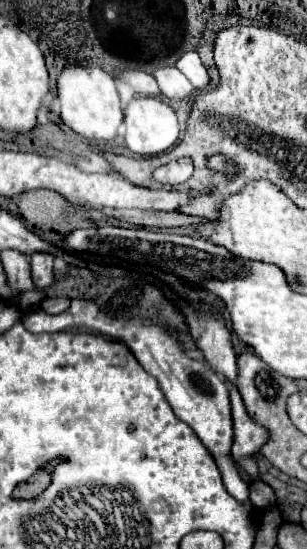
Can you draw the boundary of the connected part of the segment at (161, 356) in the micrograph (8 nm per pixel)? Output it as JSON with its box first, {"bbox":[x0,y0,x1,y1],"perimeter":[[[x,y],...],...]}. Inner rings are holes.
{"bbox":[23,300,249,502],"perimeter":[[[71,300],[71,306],[57,316],[51,316],[43,312],[41,308],[35,308],[23,316],[23,324],[29,332],[63,332],[71,328],[83,328],[89,332],[101,332],[109,334],[115,338],[121,338],[135,354],[139,364],[145,368],[147,374],[151,374],[157,382],[161,392],[165,394],[165,400],[171,404],[173,412],[187,422],[195,434],[203,440],[203,444],[209,448],[213,454],[221,474],[223,474],[223,484],[227,492],[237,500],[237,502],[247,502],[249,500],[249,486],[243,486],[243,480],[239,478],[233,460],[229,458],[231,452],[231,442],[233,442],[233,422],[231,422],[231,404],[229,404],[229,392],[225,386],[225,380],[217,376],[207,364],[201,364],[193,358],[189,358],[183,348],[163,332],[163,328],[149,324],[147,320],[119,320],[113,316],[107,316],[105,312],[99,310],[99,306],[91,300]]]}

